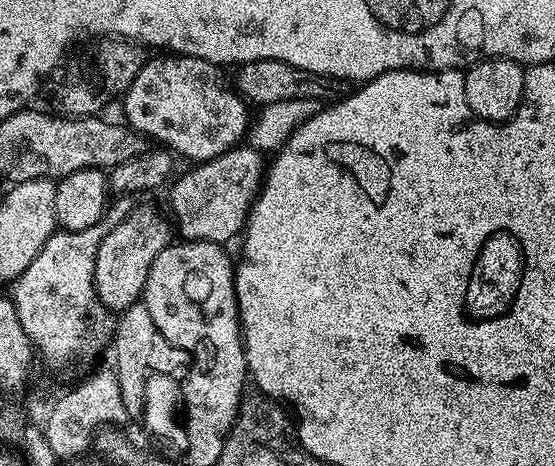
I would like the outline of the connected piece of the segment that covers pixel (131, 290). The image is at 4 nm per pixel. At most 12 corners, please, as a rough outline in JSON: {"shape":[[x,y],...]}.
{"shape":[[137,208],[102,235],[97,298],[120,314],[142,299],[171,224]]}

